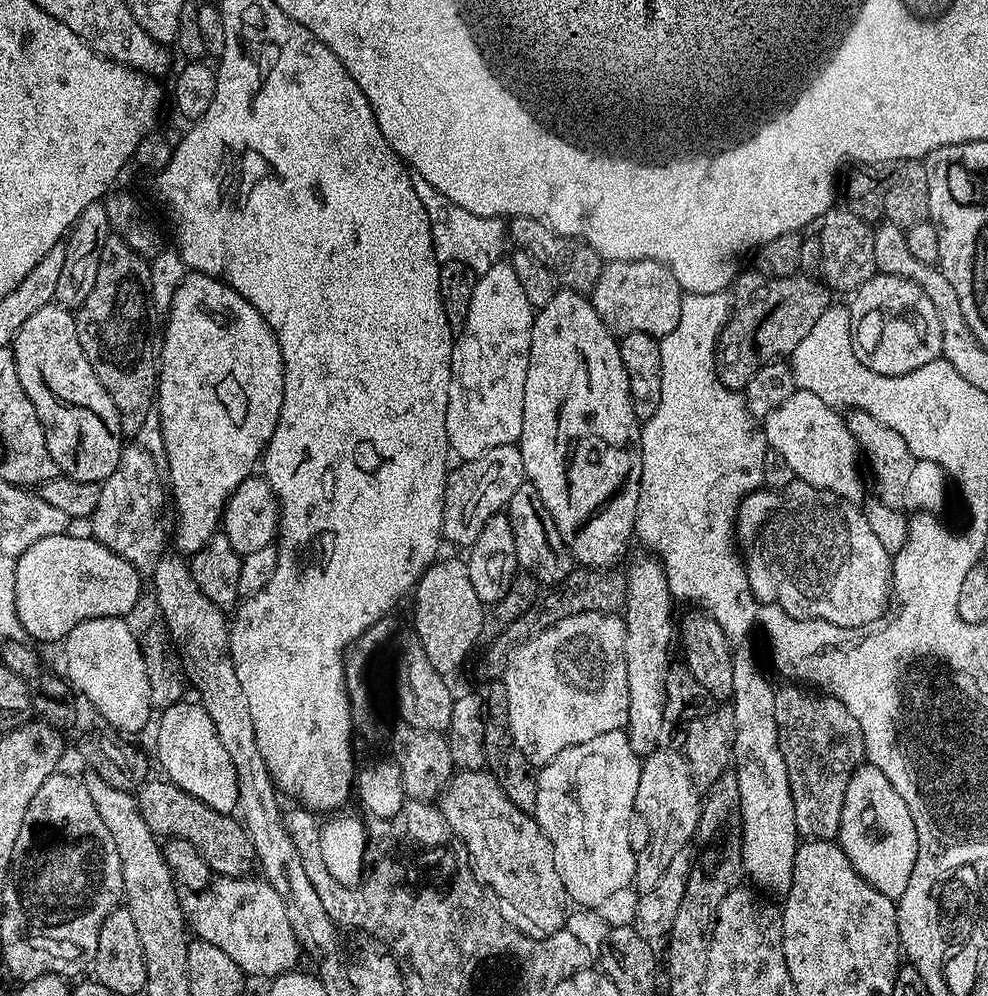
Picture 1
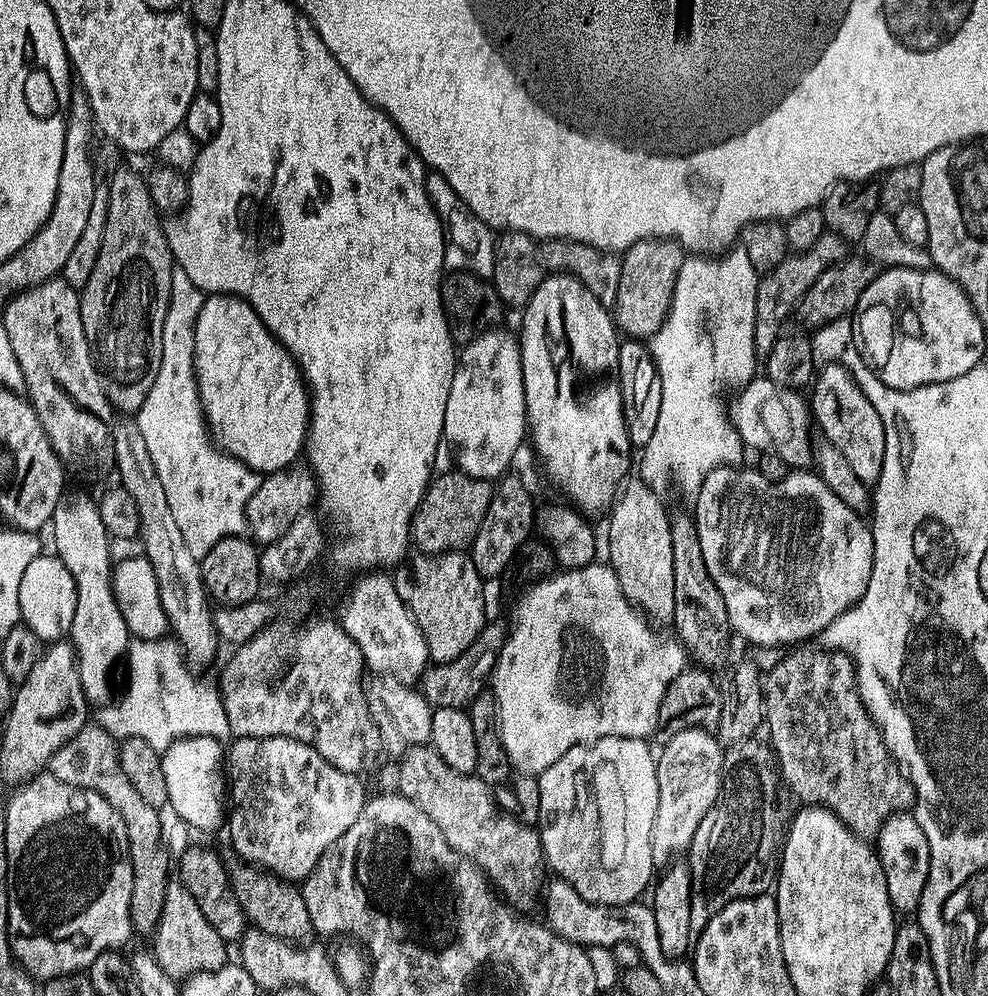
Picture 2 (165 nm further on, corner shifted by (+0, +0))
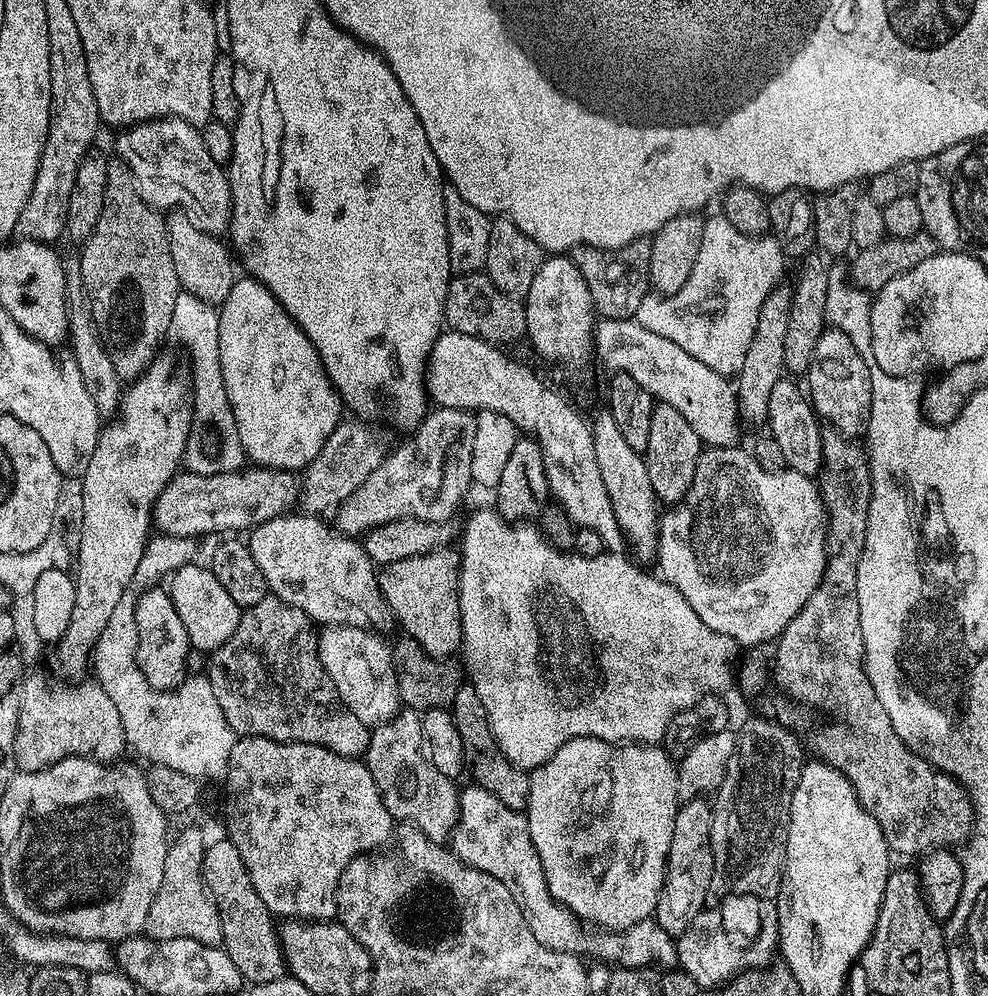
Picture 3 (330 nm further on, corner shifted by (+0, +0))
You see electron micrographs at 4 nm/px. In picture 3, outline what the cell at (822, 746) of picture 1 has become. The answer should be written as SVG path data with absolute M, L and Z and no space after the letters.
M828 430L824 432L822 454L824 466L818 473L820 497L824 500L826 520L826 551L828 564L822 574L822 582L814 594L798 610L798 614L786 630L775 641L776 660L774 656L774 684L783 695L798 700L809 709L821 708L826 715L832 716L836 725L824 728L812 736L811 755L834 766L854 786L858 802L882 826L889 849L893 853L901 852L904 856L923 857L937 849L952 850L963 845L972 835L972 798L961 784L952 776L932 767L923 755L909 748L898 738L894 726L890 726L890 717L882 710L874 686L870 686L868 669L864 663L864 639L860 629L860 611L858 610L858 562L862 558L866 538L866 518L870 506L870 466L868 453L860 448L855 439L843 436L841 432Z

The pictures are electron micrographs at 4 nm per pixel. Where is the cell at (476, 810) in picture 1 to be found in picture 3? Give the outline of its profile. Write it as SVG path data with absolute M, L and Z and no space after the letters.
M401 710L384 724L375 725L362 759L368 765L374 786L378 786L378 794L393 821L411 824L434 843L444 844L456 826L460 793L457 781L446 774L438 774L428 760L420 717L419 711Z

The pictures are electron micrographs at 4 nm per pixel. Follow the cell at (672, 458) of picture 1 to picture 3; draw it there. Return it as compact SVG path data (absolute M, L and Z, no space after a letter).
M723 214L712 217L709 215L704 221L702 246L698 246L698 258L694 258L694 270L690 270L686 286L669 296L644 296L634 319L646 326L646 330L654 330L654 334L670 338L670 342L682 346L682 350L706 362L706 366L717 370L739 370L746 358L746 349L750 347L750 338L754 338L754 326L758 326L758 310L762 310L762 302L766 302L766 298L781 283L780 275L784 272L784 263L784 252L772 235L747 236L742 234L742 230L730 226Z

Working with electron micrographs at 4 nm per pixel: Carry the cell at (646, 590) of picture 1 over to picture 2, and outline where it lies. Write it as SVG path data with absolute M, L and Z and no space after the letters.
M639 478L625 479L624 483L620 486L620 491L610 509L608 520L608 556L606 556L607 563L612 565L614 574L618 574L618 582L622 586L622 590L626 594L626 598L630 603L635 604L649 621L657 622L656 620L671 621L674 614L674 561L673 561L673 543L671 542L671 519L670 512L664 509L664 504L660 501L661 493L653 488L651 484Z

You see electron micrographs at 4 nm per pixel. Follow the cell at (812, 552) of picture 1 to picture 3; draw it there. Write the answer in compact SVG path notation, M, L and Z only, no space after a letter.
M711 446L705 447L700 457L698 458L697 469L694 470L694 480L693 484L690 486L687 494L685 494L684 499L681 500L679 504L673 504L667 509L663 515L660 516L660 537L656 543L656 559L655 563L660 564L660 569L658 569L659 575L666 581L670 586L674 586L674 590L678 590L682 594L682 598L686 598L686 602L690 602L690 607L694 609L694 614L698 614L698 618L702 618L702 622L706 622L706 626L710 626L710 630L718 630L718 634L722 634L726 639L733 640L738 646L764 646L764 644L769 640L769 642L775 641L779 636L784 633L786 626L796 615L798 610L802 610L802 606L806 606L806 602L810 598L810 594L816 592L816 588L822 582L822 574L824 573L824 568L828 564L828 554L826 551L826 517L824 514L824 500L820 497L820 490L817 481L810 476L804 476L801 472L794 472L791 470L785 470L783 472L767 472L762 470L762 466L758 466L758 462L754 462L751 451L745 450L744 452L740 446L729 446L727 448L713 448Z

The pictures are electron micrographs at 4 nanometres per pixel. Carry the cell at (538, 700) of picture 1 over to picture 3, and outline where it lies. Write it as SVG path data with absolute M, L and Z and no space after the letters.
M488 508L474 513L469 518L468 525L464 528L464 537L458 545L462 622L459 651L464 652L463 671L474 686L474 690L478 690L482 706L486 706L494 738L502 754L506 754L506 758L514 766L535 770L547 762L563 744L579 736L598 738L607 744L631 742L659 745L679 712L694 706L694 702L702 698L720 696L728 687L733 687L738 645L733 640L718 634L718 630L710 630L710 626L706 626L706 622L702 622L702 618L694 614L690 602L686 602L686 598L682 598L682 594L674 590L674 586L670 586L659 575L651 576L650 573L643 572L640 569L643 567L639 563L633 562L627 555L619 552L605 552L602 556L582 558L568 550L557 550L535 523L509 522L502 519L499 512Z

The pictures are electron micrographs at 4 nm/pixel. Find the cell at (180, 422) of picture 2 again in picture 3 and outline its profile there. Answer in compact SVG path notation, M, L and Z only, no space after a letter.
M181 291L175 300L174 314L171 316L171 325L168 327L169 339L176 340L188 350L192 360L192 372L194 374L196 396L194 392L194 403L192 412L197 420L208 426L213 425L218 432L224 446L220 450L217 462L204 456L200 452L192 453L187 457L187 467L204 475L212 475L214 472L239 471L246 462L241 440L238 438L237 423L234 422L233 410L226 398L226 390L222 382L221 358L218 354L218 316L219 311L208 303L202 302L188 292Z

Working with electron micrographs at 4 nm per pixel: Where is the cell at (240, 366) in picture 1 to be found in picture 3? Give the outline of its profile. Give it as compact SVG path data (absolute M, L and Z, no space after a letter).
M238 278L234 282L230 294L226 294L226 298L218 305L218 311L218 354L221 358L222 382L226 390L226 398L229 399L233 410L234 422L237 423L238 438L241 440L245 457L253 465L262 468L277 468L283 472L299 473L307 468L310 462L314 462L314 458L318 458L318 450L322 450L322 446L326 446L326 438L330 438L330 434L334 434L334 430L342 419L340 395L337 394L336 388L330 382L330 378L322 366L322 358L318 354L318 350L314 350L314 342L310 342L310 338L306 338L306 334L297 326L294 318L290 314L286 314L286 310L276 301L274 294L270 294L270 290L262 282L251 278Z

